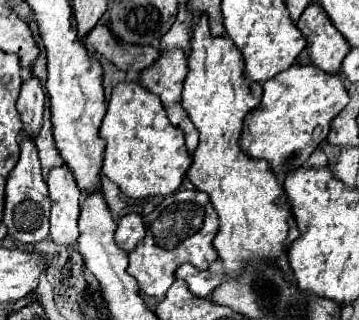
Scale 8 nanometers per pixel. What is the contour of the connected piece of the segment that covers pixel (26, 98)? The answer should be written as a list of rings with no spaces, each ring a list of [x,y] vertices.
[[[31,77],[27,83],[23,83],[17,99],[17,111],[23,121],[23,133],[35,139],[43,127],[45,111],[45,93],[37,77]]]

